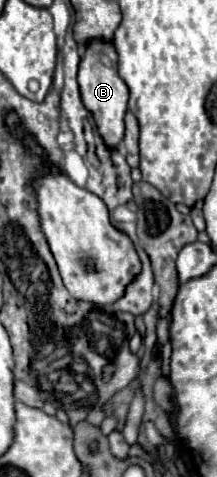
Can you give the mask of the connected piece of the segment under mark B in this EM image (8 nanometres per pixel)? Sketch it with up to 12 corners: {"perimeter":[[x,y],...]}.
{"perimeter":[[111,41],[79,63],[83,105],[111,149],[123,139],[129,89]]}

